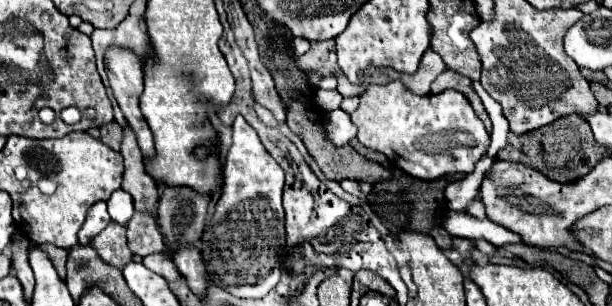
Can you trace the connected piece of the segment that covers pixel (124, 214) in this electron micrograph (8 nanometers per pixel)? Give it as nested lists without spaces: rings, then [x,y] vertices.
[[[118,190],[110,196],[108,200],[108,212],[112,216],[114,222],[118,224],[126,224],[130,220],[130,216],[134,214],[134,204],[132,204],[132,196],[124,190]]]

